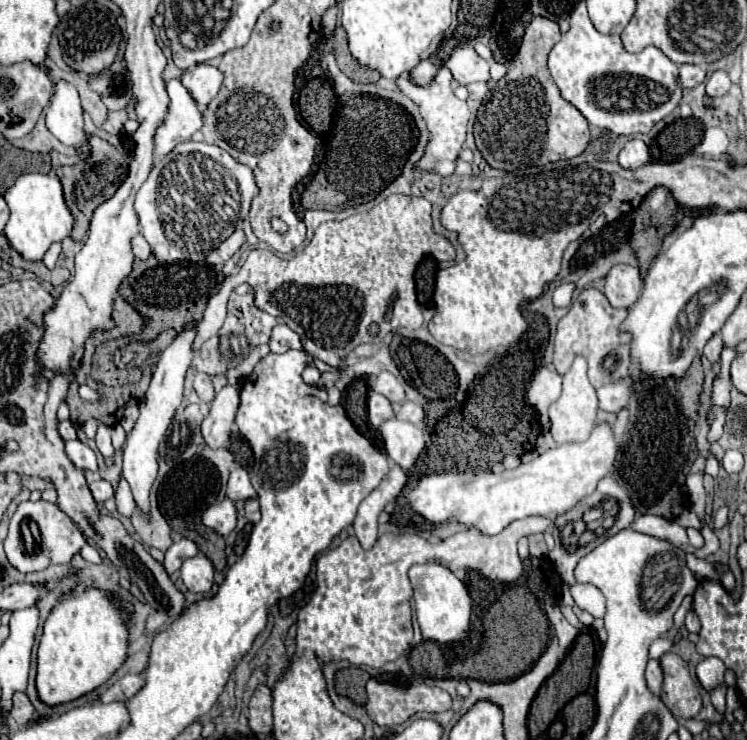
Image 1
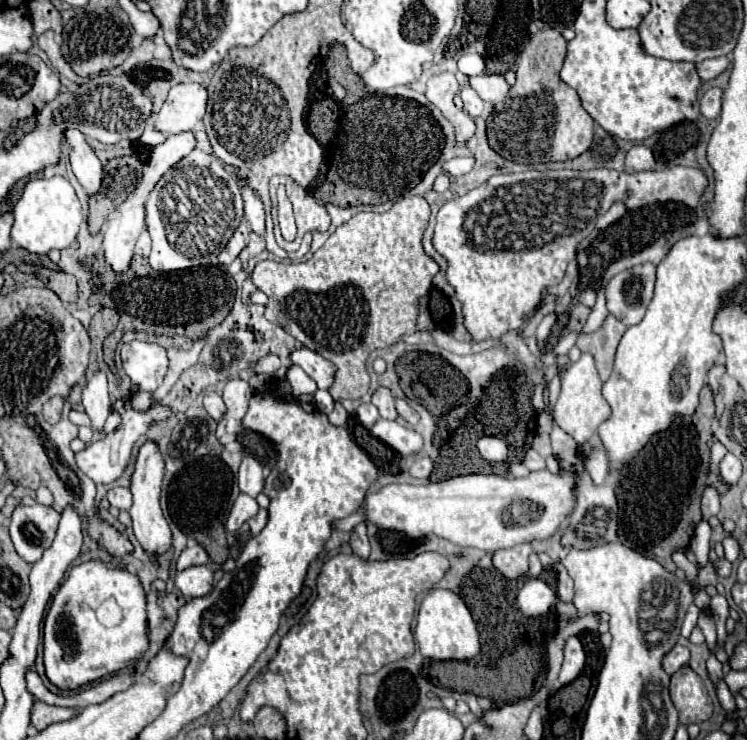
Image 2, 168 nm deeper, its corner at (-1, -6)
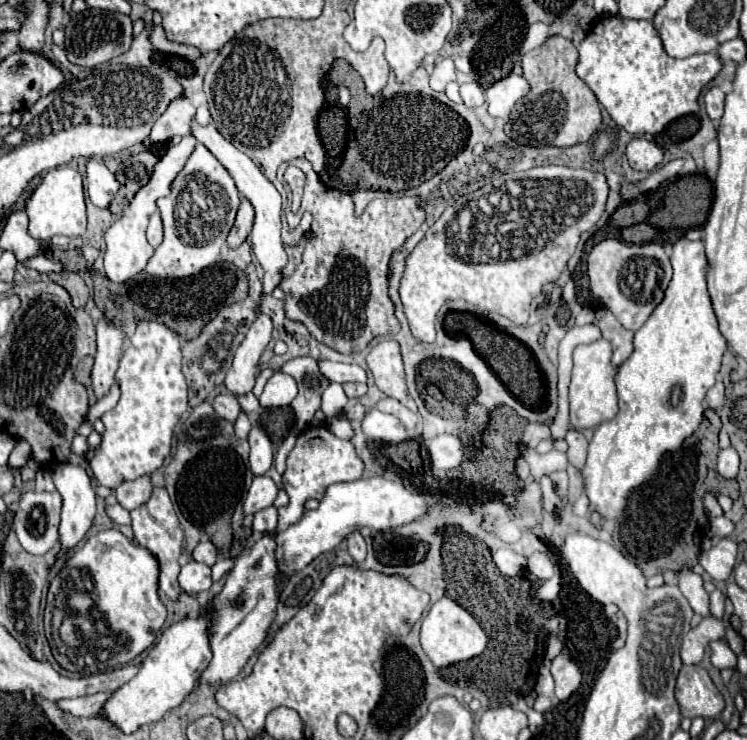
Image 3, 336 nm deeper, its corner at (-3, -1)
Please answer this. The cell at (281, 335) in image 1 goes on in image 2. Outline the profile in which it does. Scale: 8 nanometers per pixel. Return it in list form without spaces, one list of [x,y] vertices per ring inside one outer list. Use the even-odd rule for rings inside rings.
[[[309,348],[293,350],[291,362],[301,366],[315,380],[315,384],[319,388],[329,388],[335,382],[335,366],[327,358],[319,356],[317,352],[313,352]]]

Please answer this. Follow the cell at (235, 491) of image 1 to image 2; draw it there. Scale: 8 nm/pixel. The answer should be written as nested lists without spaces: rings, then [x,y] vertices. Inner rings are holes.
[[[245,454],[241,468],[239,468],[239,488],[241,488],[241,492],[255,498],[263,490],[263,482],[265,482],[265,478],[263,478],[261,462],[255,456]]]

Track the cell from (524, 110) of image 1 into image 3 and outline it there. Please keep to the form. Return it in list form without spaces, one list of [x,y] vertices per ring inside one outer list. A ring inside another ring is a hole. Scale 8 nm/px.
[[[553,35],[541,47],[525,53],[521,65],[531,91],[519,101],[507,125],[513,141],[527,147],[573,147],[599,129],[601,109],[593,91],[575,75],[577,49],[571,39]]]

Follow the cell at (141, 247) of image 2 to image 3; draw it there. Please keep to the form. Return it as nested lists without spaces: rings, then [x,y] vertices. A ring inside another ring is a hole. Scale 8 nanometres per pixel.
[[[155,213],[149,221],[149,227],[147,227],[147,241],[151,247],[157,247],[161,241],[163,241],[163,227],[161,227],[161,217],[159,213]]]

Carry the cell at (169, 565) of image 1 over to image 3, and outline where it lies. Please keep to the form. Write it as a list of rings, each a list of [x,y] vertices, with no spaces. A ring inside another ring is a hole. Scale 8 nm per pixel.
[[[203,537],[199,541],[199,545],[193,549],[193,559],[201,561],[201,563],[207,563],[211,567],[217,561],[217,549],[215,549],[215,545],[207,537]]]

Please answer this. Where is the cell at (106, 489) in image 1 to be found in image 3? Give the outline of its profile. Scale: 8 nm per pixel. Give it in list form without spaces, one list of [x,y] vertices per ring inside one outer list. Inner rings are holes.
[[[143,475],[141,479],[135,479],[135,481],[125,481],[121,483],[117,489],[115,489],[115,497],[117,501],[125,507],[125,509],[135,509],[139,507],[141,503],[145,503],[151,495],[151,489],[153,489],[153,483],[147,475]]]

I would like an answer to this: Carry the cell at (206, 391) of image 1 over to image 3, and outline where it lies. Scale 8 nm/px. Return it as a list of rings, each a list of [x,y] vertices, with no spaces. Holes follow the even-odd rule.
[[[217,393],[213,399],[213,409],[217,411],[217,415],[221,415],[227,421],[235,421],[241,411],[237,397],[231,393]]]

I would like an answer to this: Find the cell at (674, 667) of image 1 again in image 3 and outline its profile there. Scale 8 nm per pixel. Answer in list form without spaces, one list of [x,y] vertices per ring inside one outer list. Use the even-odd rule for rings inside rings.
[[[683,665],[677,675],[675,697],[681,707],[681,715],[695,719],[715,719],[723,707],[723,695],[713,685],[709,673],[701,665]]]

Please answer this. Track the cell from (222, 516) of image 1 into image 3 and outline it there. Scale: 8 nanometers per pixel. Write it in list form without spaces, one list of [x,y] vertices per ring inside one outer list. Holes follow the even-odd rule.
[[[267,475],[255,477],[251,487],[249,487],[247,499],[243,503],[243,513],[245,515],[253,515],[253,513],[273,505],[275,497],[277,497],[277,485]]]

